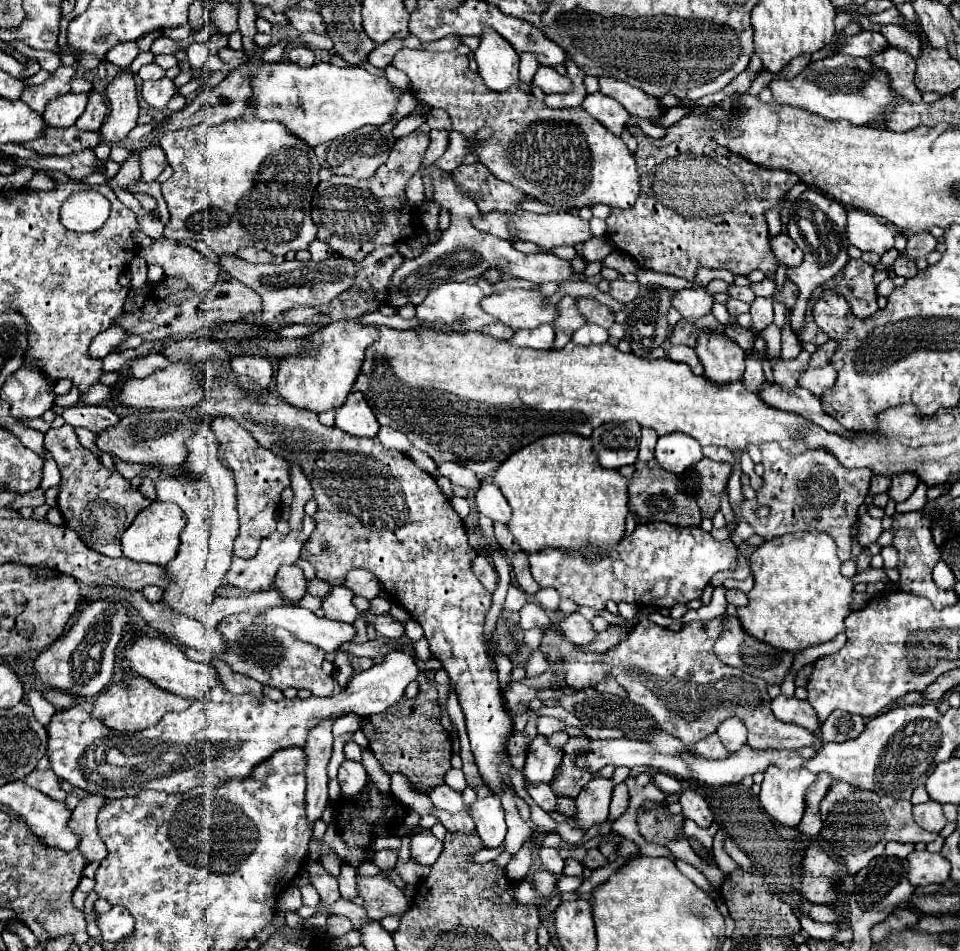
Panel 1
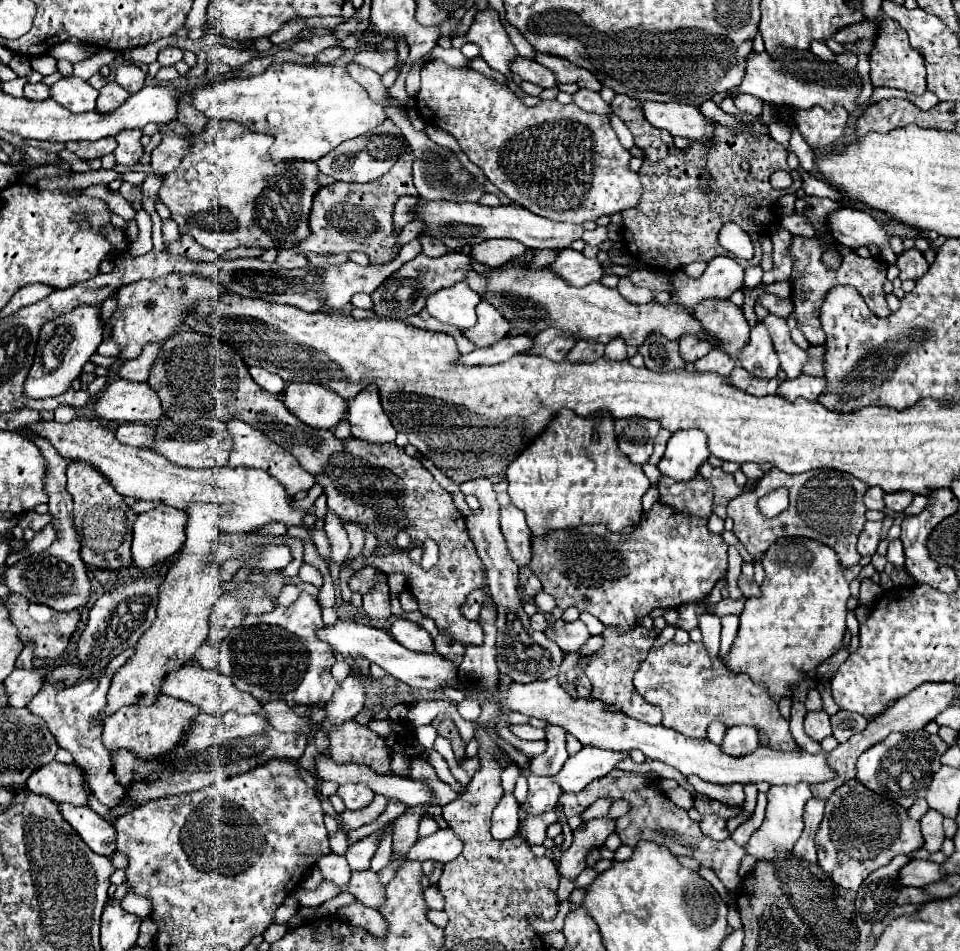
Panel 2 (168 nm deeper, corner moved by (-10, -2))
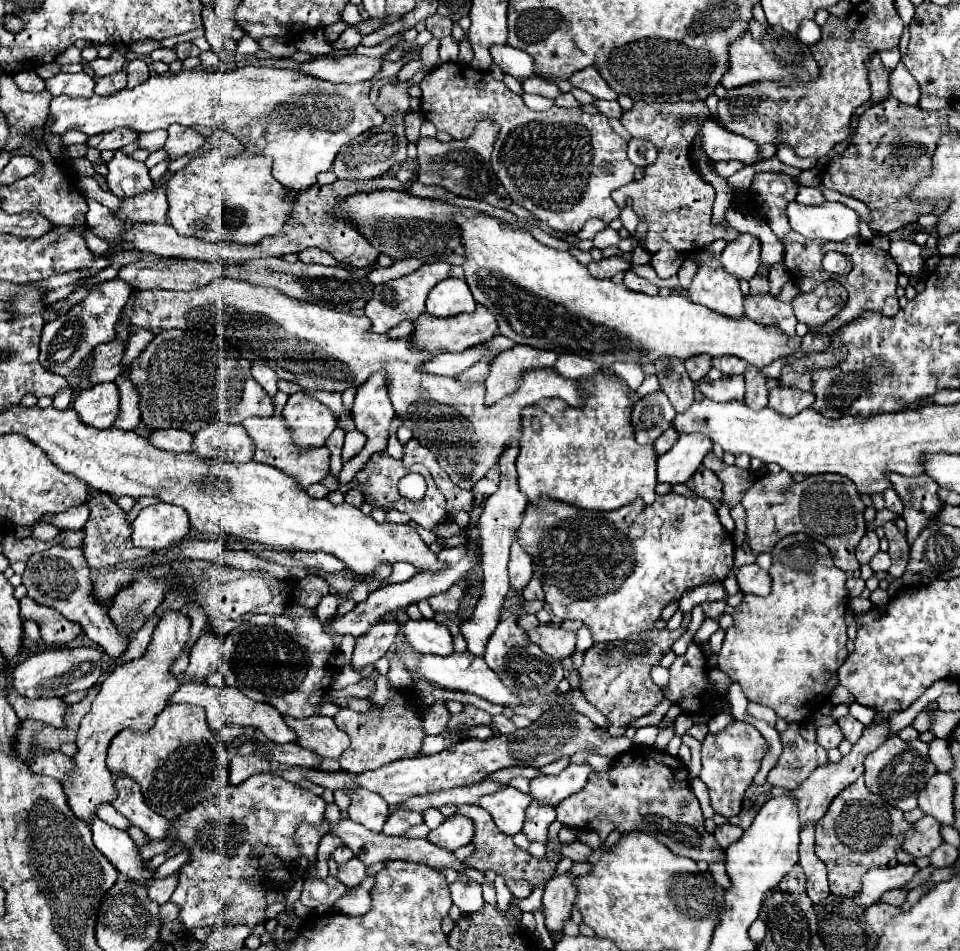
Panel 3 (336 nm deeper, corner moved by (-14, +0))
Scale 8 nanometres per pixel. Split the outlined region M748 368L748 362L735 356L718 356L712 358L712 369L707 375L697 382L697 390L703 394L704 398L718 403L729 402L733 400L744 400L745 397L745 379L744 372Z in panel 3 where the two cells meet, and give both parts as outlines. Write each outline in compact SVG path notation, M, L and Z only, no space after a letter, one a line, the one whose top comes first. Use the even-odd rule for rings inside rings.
M725 355L712 358L712 367L722 372L724 376L731 377L739 374L744 375L748 368L748 362L743 361L742 358Z
M712 367L707 375L697 382L697 390L703 394L704 398L718 403L729 402L733 400L744 400L745 397L745 379L744 375L739 374L726 377Z

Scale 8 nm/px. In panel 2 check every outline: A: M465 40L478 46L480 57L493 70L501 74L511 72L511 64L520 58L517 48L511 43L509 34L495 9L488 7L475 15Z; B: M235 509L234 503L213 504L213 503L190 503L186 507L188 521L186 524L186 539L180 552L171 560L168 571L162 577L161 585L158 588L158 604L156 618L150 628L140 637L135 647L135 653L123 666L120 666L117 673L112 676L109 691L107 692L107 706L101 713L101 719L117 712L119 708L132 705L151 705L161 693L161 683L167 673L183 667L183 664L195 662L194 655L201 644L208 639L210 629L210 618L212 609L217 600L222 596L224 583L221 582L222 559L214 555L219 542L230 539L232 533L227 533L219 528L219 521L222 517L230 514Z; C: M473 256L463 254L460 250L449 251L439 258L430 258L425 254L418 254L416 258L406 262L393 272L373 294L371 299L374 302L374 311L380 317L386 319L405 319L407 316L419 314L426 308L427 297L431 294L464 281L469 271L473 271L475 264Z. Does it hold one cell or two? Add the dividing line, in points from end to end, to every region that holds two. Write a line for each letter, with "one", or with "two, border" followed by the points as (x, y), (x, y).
A: one
B: one
C: one

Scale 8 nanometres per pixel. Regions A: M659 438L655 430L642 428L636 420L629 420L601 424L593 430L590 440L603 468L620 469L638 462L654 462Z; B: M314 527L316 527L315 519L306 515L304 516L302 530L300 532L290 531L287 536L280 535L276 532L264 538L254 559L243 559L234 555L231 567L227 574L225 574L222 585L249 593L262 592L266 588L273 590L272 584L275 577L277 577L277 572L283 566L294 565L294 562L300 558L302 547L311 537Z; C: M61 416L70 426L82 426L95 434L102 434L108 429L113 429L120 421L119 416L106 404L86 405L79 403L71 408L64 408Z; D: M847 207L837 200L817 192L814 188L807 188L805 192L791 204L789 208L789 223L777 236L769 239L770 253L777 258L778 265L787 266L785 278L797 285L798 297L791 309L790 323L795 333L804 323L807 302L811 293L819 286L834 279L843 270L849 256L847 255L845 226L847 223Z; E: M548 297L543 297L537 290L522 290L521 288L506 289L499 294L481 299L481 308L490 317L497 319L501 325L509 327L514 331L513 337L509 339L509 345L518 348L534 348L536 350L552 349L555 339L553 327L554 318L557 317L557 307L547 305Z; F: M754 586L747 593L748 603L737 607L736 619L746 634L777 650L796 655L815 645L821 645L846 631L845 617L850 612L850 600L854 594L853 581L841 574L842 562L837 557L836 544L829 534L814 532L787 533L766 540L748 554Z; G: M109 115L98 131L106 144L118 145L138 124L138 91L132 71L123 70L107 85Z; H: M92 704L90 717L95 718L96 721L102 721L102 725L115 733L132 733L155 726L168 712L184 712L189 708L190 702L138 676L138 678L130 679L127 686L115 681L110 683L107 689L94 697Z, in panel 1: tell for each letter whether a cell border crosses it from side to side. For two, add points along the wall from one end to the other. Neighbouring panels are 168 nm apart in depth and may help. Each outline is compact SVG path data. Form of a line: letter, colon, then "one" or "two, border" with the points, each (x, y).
A: two, border (642, 428), (638, 441), (637, 459), (639, 461)
B: one
C: one
D: two, border (784, 230), (803, 255), (798, 265), (787, 267)
E: two, border (551, 323), (541, 323), (531, 328), (522, 328), (514, 331)
F: one
G: one
H: one

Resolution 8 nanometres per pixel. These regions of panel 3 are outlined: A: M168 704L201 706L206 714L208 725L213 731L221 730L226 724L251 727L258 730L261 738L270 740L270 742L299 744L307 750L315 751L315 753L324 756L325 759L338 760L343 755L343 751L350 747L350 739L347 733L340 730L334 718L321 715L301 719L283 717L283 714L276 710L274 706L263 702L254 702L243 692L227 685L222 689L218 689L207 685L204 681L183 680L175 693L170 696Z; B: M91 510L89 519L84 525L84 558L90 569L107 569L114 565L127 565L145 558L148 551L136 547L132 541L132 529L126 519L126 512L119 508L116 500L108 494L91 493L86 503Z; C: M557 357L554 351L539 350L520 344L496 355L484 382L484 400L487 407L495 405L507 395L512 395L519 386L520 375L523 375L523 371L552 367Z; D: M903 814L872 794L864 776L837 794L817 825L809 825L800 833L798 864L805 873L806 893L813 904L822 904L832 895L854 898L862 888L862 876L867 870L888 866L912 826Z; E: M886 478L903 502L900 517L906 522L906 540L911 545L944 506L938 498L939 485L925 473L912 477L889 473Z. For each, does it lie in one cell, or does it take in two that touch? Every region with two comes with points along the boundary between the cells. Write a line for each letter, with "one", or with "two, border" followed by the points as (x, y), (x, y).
A: two, border (285, 717), (286, 724), (294, 731), (299, 743)
B: one
C: one
D: two, border (816, 825), (813, 850), (814, 854), (824, 864), (829, 893), (831, 895)
E: one

